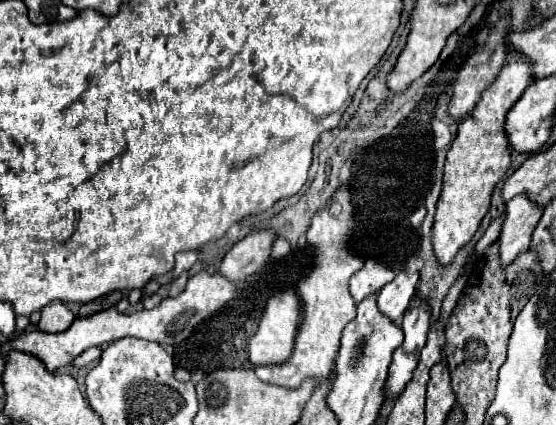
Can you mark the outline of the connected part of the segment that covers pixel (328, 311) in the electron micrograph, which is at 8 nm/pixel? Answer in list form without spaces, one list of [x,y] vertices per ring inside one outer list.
[[[349,186],[341,188],[335,194],[335,200],[341,206],[341,212],[333,216],[327,206],[313,216],[311,228],[307,232],[309,246],[315,252],[313,268],[307,276],[297,284],[297,296],[301,298],[301,326],[295,338],[295,350],[285,364],[277,366],[257,366],[255,374],[261,382],[283,386],[283,388],[299,388],[303,380],[315,378],[325,380],[335,366],[335,356],[339,352],[339,340],[347,322],[355,318],[355,300],[349,294],[349,278],[365,264],[355,254],[347,250],[347,238],[355,228],[353,206],[349,198]]]

